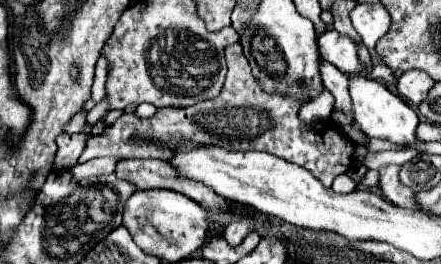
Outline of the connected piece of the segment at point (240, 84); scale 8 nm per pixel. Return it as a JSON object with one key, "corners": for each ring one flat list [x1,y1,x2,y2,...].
{"corners":[[236,42,226,48,226,64,228,74,222,86,220,96,214,100,204,100,188,108,160,108,152,118,136,118,134,114,122,114,112,126,108,126,102,134,90,136,86,140,86,148,80,154,78,162,88,162,100,156,112,158,170,158,170,150,162,148,160,142,134,144,130,142,130,134,150,134,150,138,194,138,194,142,214,142,226,150,262,150,276,154,292,164,298,164,312,172,326,188,332,186,334,178,344,174,352,166,352,150,354,144,348,144,342,138,340,128,330,122,314,122,304,124,298,120,298,110,302,102,294,98,282,98,276,94,266,94,260,90,256,80,252,78,250,64,242,54,242,46]]}

